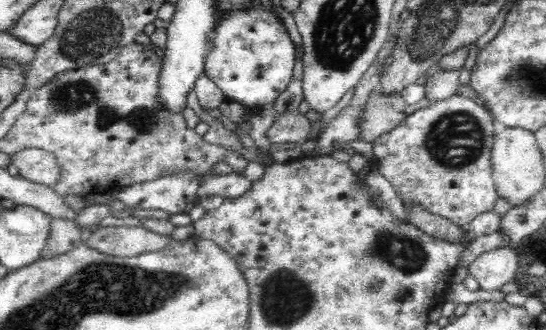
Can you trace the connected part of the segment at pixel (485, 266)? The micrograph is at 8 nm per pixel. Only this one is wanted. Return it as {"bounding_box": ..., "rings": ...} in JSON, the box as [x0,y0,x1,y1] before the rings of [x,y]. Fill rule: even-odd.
{"bounding_box":[469,246,519,290],"rings":[[[506,246],[485,252],[471,264],[469,273],[481,290],[501,290],[502,286],[515,281],[519,270],[519,255]]]}

